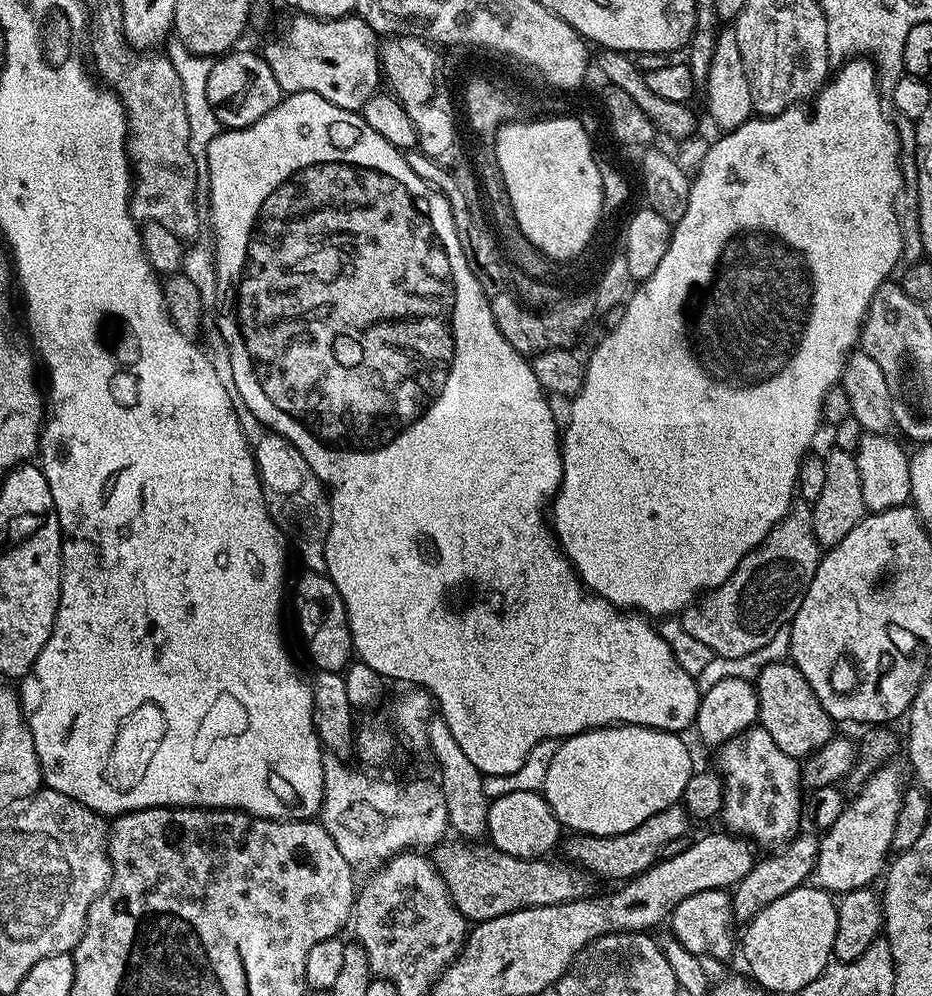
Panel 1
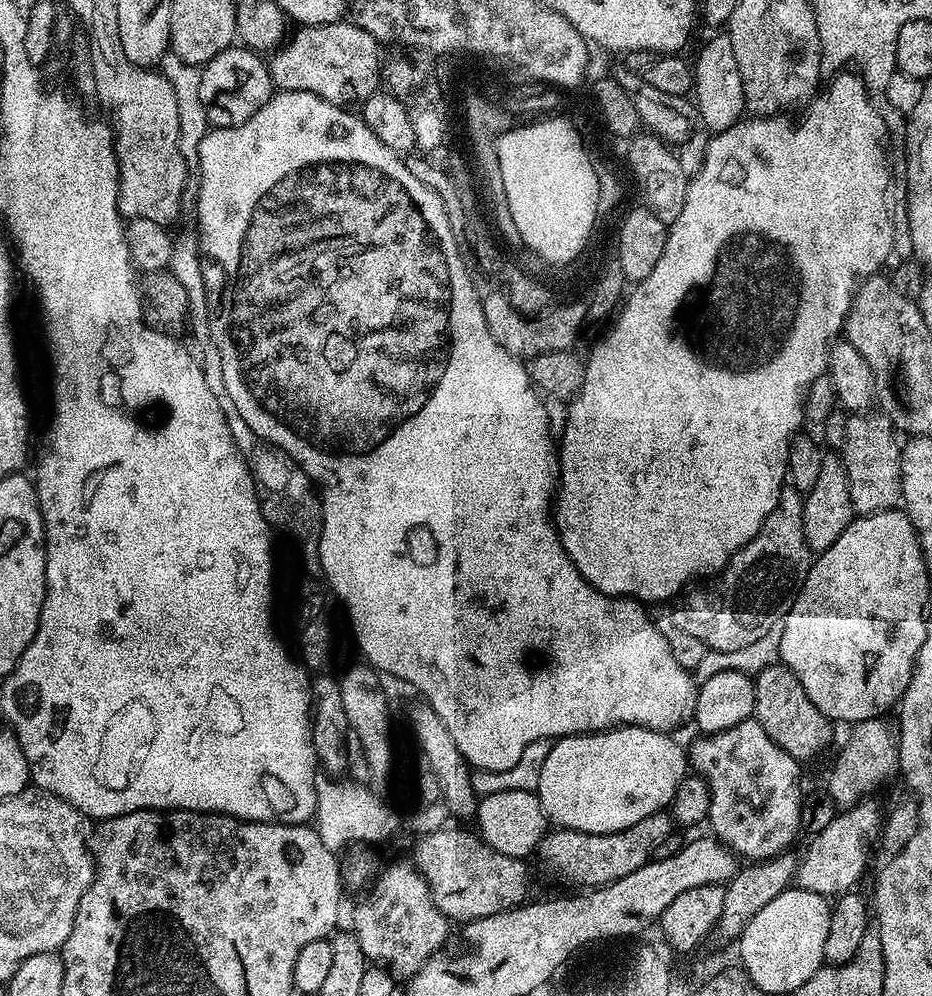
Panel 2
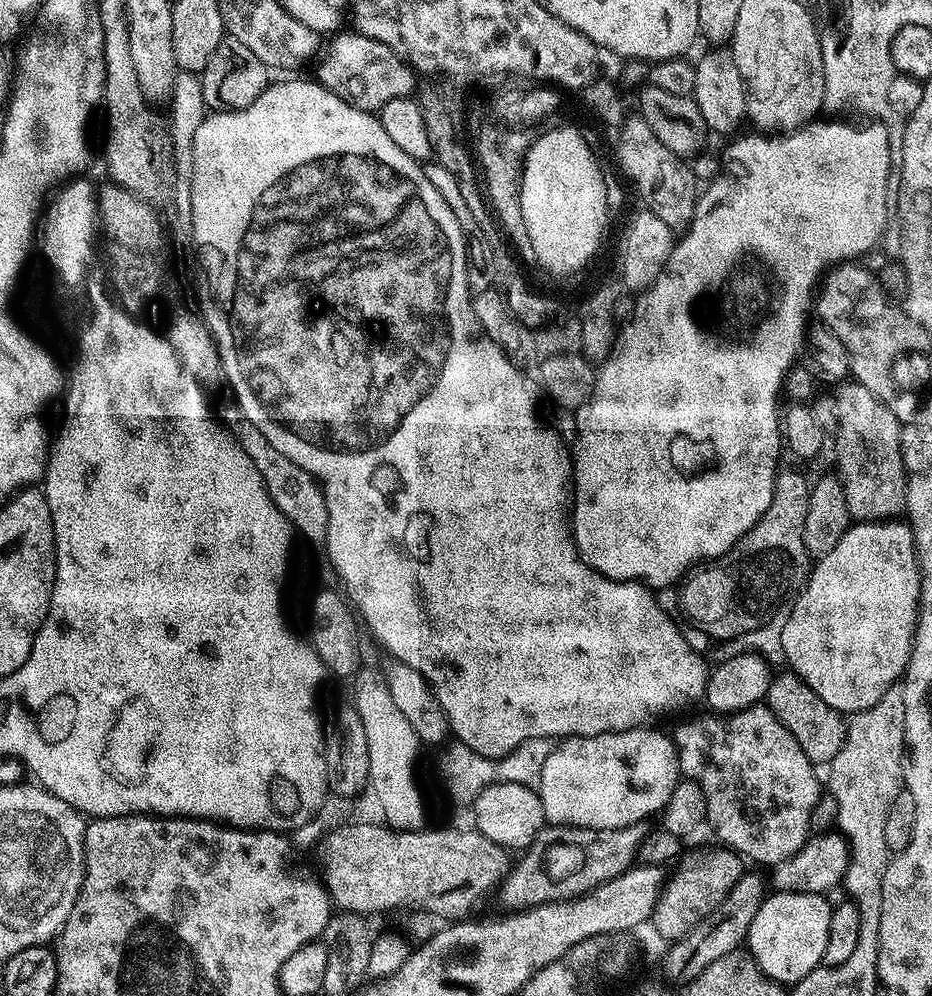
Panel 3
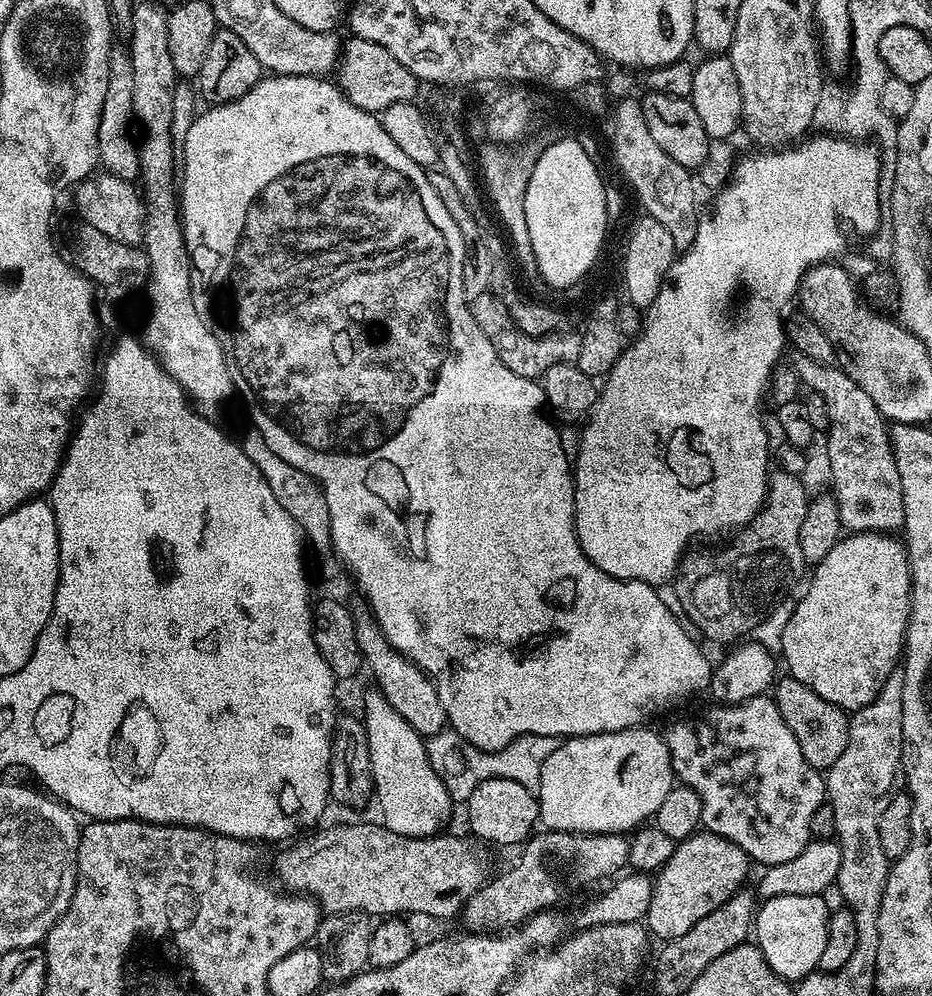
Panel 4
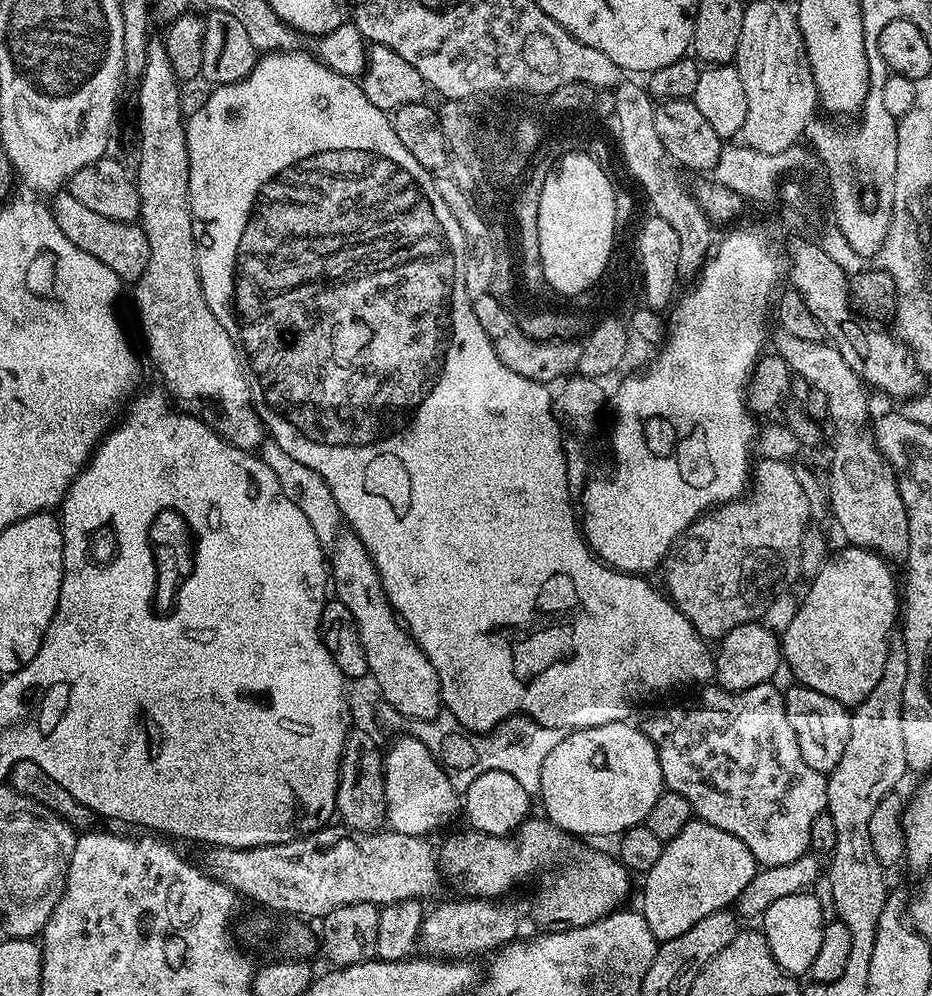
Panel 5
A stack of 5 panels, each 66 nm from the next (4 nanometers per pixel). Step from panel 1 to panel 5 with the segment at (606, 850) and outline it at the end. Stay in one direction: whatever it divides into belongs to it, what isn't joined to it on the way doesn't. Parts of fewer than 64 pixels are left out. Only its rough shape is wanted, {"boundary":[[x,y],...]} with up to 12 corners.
{"boundary":[[456,898],[425,915],[418,939],[442,960],[487,957],[517,939],[526,912]]}

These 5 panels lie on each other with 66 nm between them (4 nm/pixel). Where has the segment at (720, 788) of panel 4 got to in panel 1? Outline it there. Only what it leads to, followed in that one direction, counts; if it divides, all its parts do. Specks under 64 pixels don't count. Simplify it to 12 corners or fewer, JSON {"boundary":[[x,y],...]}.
{"boundary":[[759,726],[719,745],[718,815],[780,846],[802,828],[802,768]]}

